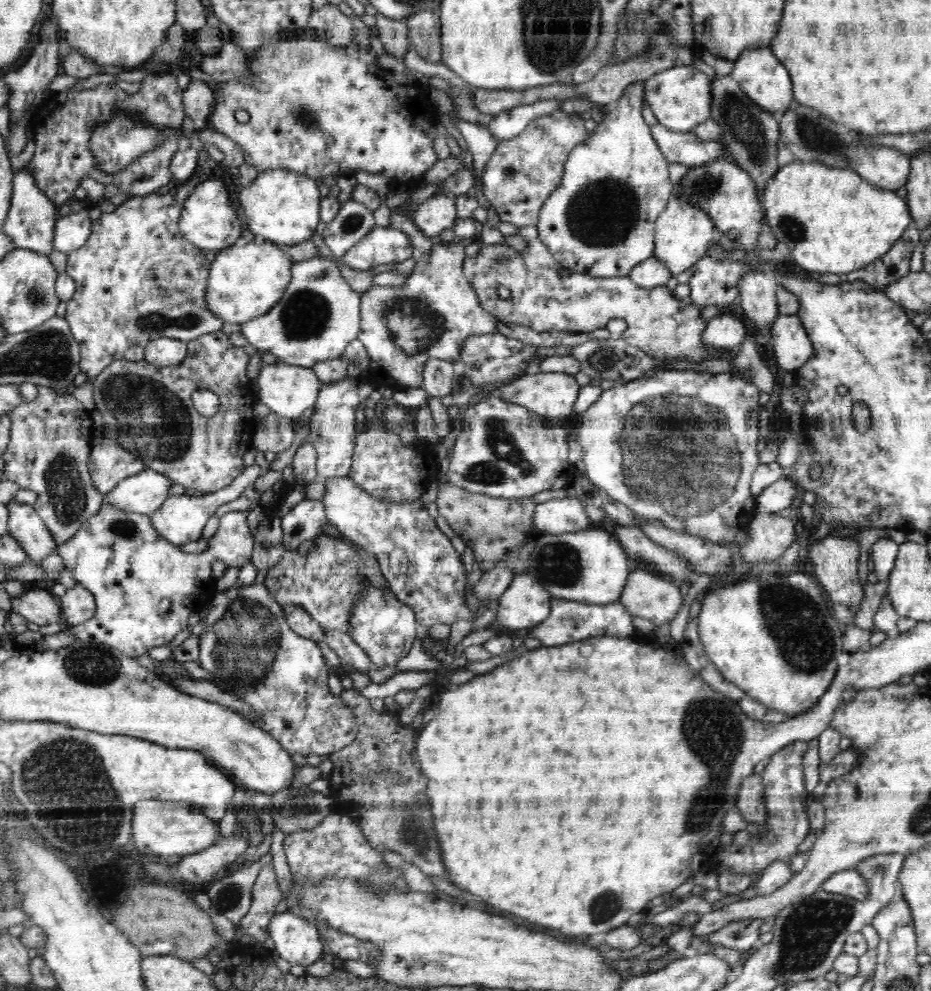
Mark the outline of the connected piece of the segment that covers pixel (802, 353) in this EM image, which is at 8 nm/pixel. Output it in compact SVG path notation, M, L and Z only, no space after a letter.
M778 315L771 324L770 336L778 366L784 371L796 371L814 356L814 348L804 331L799 316Z

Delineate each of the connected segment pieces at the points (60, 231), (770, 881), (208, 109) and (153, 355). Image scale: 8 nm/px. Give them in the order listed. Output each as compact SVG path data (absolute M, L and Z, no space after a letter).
M89 209L77 213L59 216L53 234L53 248L63 253L78 250L86 244L92 232L92 220L88 217Z
M777 861L768 865L765 872L761 874L760 880L754 885L750 886L744 893L732 899L749 899L756 898L756 896L768 896L772 892L776 892L778 888L782 888L790 879L795 876L794 870L790 865L782 861Z
M191 79L183 90L185 115L199 125L206 125L214 108L214 86L209 83Z
M157 339L146 346L144 360L156 367L178 365L186 358L188 348L188 344L184 341Z

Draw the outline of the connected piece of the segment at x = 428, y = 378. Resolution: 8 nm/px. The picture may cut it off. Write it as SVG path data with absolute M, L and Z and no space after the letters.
M432 358L424 366L423 383L420 387L428 396L442 399L452 394L457 370L458 366L455 362Z

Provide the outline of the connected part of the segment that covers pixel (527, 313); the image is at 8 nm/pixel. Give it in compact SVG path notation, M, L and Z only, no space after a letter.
M537 237L527 242L526 250L515 250L507 243L483 246L475 257L468 257L463 264L463 273L472 283L481 307L495 316L500 322L514 322L520 326L528 327L539 332L570 332L590 333L606 328L612 318L622 318L628 328L623 333L623 340L631 346L640 348L644 353L656 361L655 371L664 372L676 370L669 366L674 361L701 362L714 359L714 361L728 361L732 363L738 354L734 351L718 351L705 346L703 334L706 322L700 314L698 305L689 299L676 299L666 285L647 289L638 286L630 277L594 277L586 273L569 271L564 274L563 266L554 259L548 247Z

